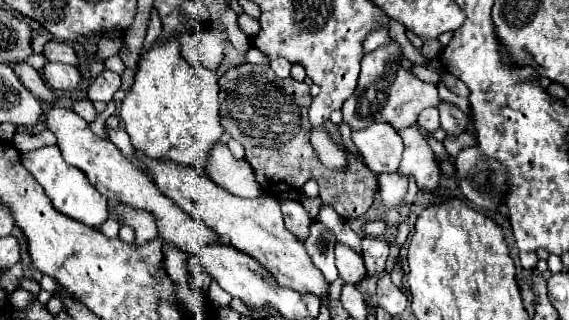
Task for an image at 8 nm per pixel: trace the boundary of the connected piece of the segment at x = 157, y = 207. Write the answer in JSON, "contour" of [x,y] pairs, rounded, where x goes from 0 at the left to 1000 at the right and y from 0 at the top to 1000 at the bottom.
{"contour":[[[95,331],[91,344],[81,350],[77,381],[98,419],[102,463],[109,469],[112,500],[141,525],[155,550],[158,575],[176,606],[183,606],[193,631],[214,631],[232,650],[260,656],[274,681],[278,731],[285,750],[302,756],[309,775],[316,775],[327,794],[344,794],[351,769],[366,769],[366,756],[380,756],[383,731],[373,731],[373,719],[366,719],[359,694],[337,681],[334,669],[323,669],[323,656],[316,656],[295,613],[288,613],[274,588],[274,575],[211,475],[207,456],[200,456],[193,438],[176,438],[172,425],[165,425],[155,400],[155,381],[141,369],[134,350]]]}

